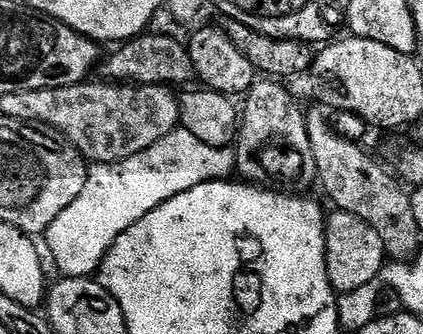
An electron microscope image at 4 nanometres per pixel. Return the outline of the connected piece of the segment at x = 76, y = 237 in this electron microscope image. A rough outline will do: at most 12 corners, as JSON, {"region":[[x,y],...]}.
{"region":[[172,130],[88,167],[45,229],[53,262],[87,278],[159,204],[234,173],[237,151]]}

